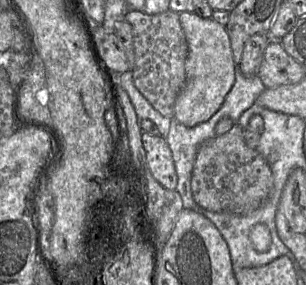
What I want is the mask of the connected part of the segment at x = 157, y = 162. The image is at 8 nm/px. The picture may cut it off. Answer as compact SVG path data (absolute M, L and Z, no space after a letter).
M146 132L141 135L146 154L146 162L153 178L165 189L175 190L177 174L171 150L166 140Z

